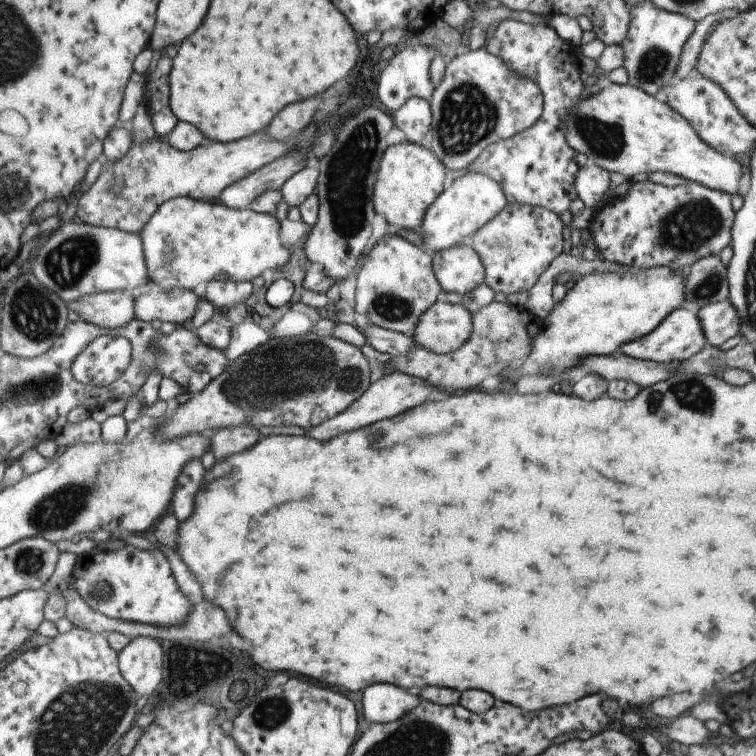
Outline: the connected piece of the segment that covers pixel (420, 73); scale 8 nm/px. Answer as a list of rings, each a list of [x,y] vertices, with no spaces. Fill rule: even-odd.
[[[416,41],[405,45],[392,55],[377,78],[377,98],[389,112],[395,112],[408,98],[419,97],[429,101],[434,89],[429,67],[437,50],[432,46],[421,45]]]

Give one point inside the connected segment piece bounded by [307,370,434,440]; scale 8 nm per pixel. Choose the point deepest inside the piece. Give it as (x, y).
(393, 393)

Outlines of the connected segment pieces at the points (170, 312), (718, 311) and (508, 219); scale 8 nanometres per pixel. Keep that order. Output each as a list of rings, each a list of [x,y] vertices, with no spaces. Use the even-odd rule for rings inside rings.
[[[153,287],[146,294],[143,294],[134,300],[134,318],[150,323],[151,320],[160,320],[161,322],[173,322],[181,325],[185,320],[189,320],[194,315],[198,302],[198,297],[192,290],[187,289],[169,289],[163,291]]]
[[[729,301],[701,305],[694,310],[707,345],[718,347],[724,340],[738,334],[738,318]]]
[[[509,203],[469,238],[481,259],[484,282],[493,292],[513,294],[529,290],[549,263],[564,251],[563,226],[555,213],[544,208]]]

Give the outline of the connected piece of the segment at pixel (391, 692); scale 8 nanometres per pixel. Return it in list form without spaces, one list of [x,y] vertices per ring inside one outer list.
[[[371,684],[361,696],[361,712],[370,723],[393,722],[421,701],[417,695],[393,684]]]

